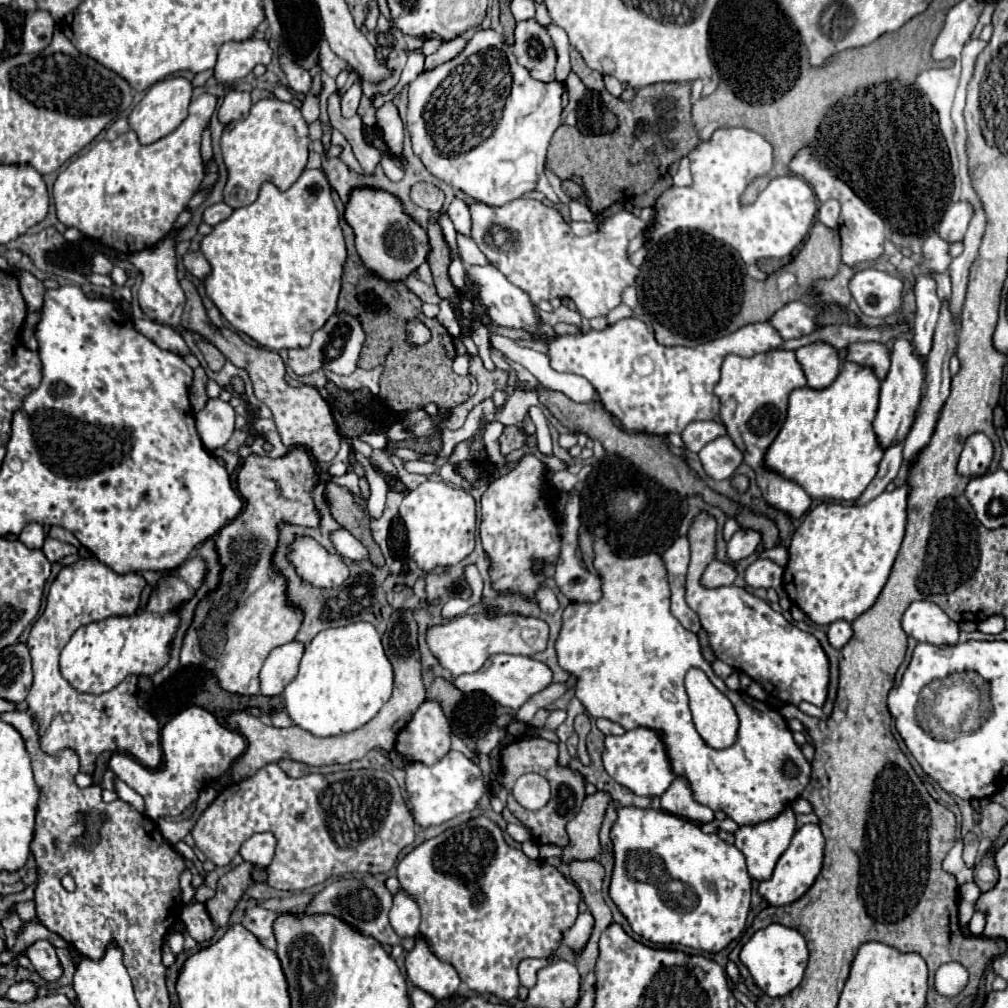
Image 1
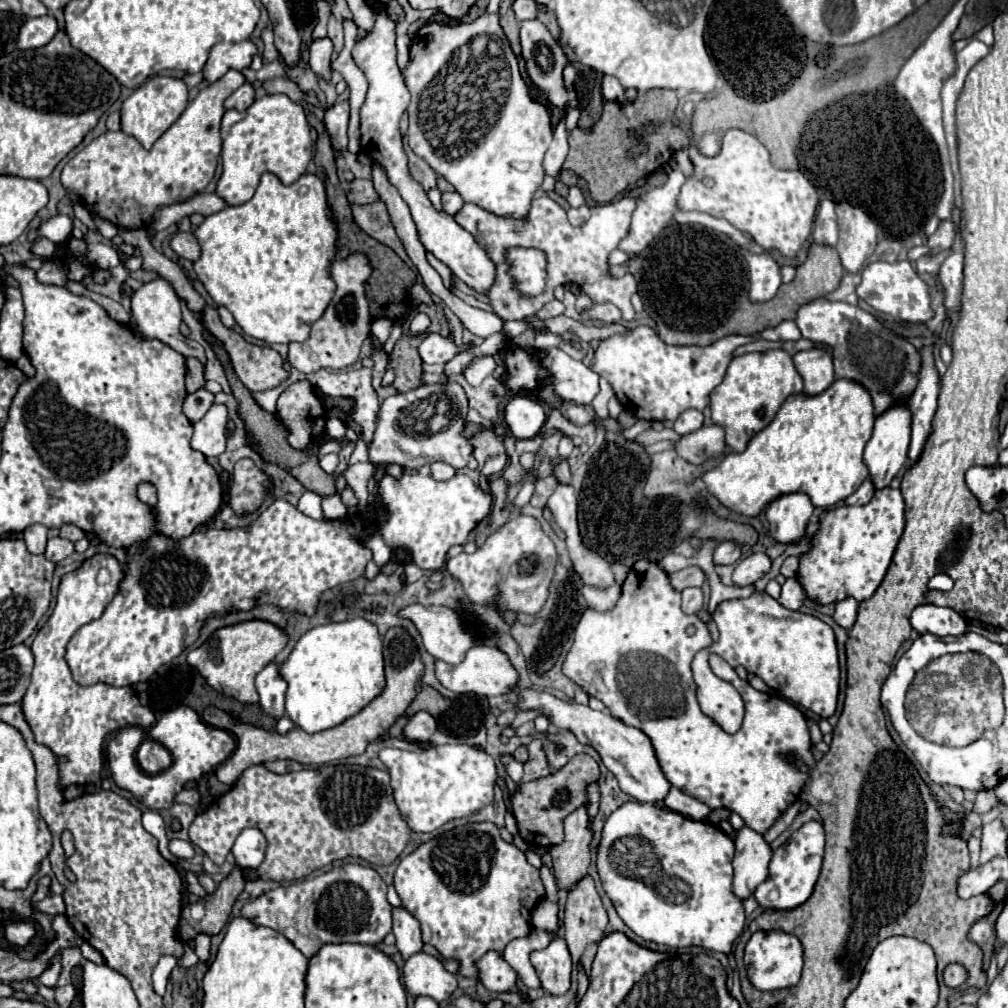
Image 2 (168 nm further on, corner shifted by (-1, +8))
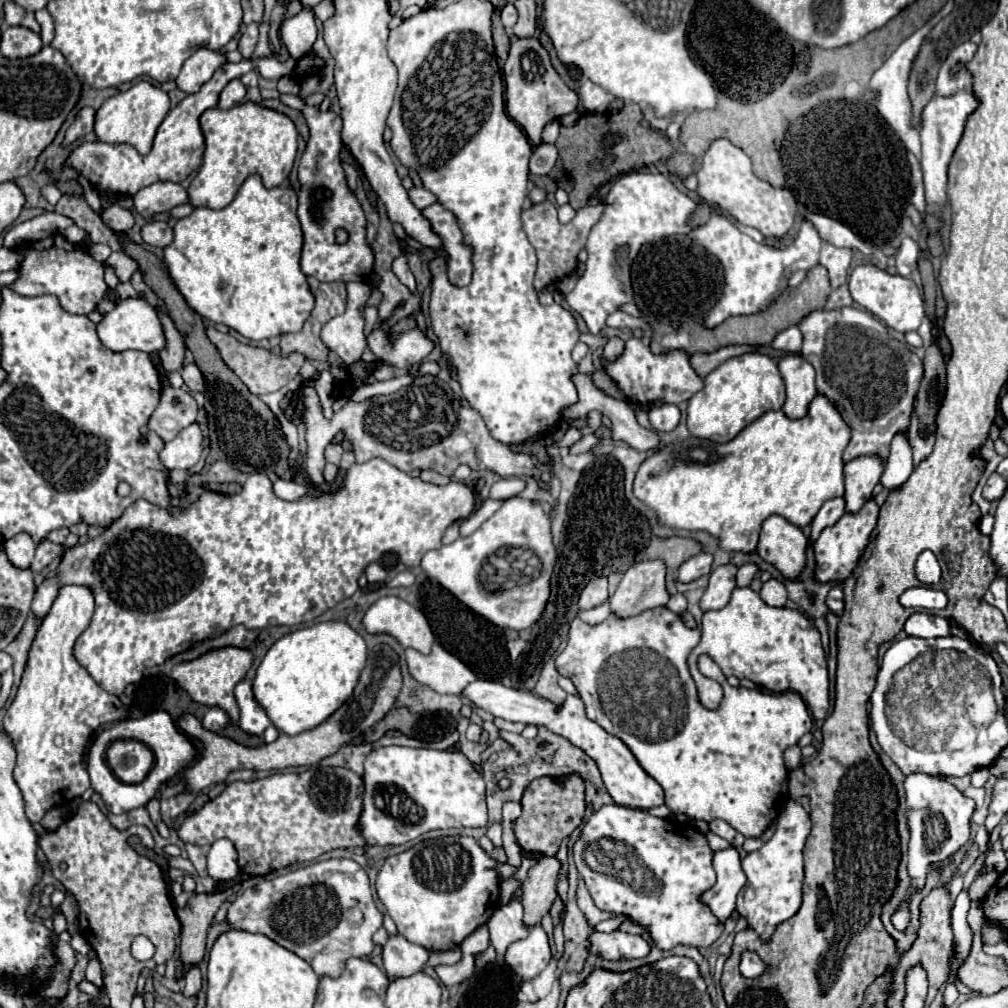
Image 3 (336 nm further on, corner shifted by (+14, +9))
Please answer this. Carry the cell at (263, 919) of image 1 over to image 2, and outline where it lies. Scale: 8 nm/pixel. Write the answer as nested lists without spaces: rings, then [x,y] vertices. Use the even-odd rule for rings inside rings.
[[[346,863],[312,879],[270,889],[248,901],[242,907],[242,917],[284,933],[306,957],[314,957],[326,943],[378,945],[392,931],[386,883],[372,867],[358,863]]]

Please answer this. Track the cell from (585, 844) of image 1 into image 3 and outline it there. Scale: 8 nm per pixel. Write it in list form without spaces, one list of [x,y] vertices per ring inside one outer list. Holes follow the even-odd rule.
[[[541,856],[537,864],[529,870],[527,878],[521,884],[523,890],[523,922],[527,926],[539,924],[541,918],[551,910],[557,894],[557,876],[561,862],[553,856]]]

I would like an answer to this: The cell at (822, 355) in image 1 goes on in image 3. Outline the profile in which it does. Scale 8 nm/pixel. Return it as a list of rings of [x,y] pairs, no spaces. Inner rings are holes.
[[[787,354],[781,358],[783,382],[787,386],[787,400],[783,412],[789,418],[801,418],[807,414],[809,402],[815,398],[815,368],[801,354]]]

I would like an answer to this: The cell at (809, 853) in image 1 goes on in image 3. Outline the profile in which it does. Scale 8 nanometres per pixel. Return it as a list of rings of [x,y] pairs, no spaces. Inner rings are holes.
[[[787,802],[779,816],[777,830],[769,842],[759,850],[749,852],[743,858],[743,870],[747,874],[747,884],[737,896],[737,912],[747,918],[749,926],[767,940],[775,926],[791,918],[801,906],[801,884],[803,884],[803,846],[811,832],[811,822],[807,812],[797,802]]]

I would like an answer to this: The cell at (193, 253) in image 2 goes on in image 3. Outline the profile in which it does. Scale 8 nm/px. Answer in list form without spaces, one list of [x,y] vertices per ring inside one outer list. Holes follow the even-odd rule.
[[[153,220],[153,222],[147,222],[143,226],[141,236],[151,246],[167,248],[173,242],[173,228],[167,222],[163,222],[163,220]]]

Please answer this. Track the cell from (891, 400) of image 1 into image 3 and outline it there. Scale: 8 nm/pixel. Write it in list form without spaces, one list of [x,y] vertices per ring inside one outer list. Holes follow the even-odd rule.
[[[859,456],[845,464],[845,500],[847,512],[857,512],[873,494],[873,488],[881,480],[883,460],[881,456]]]

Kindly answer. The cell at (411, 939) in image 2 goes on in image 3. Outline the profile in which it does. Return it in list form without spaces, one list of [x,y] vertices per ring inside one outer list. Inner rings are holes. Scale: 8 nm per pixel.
[[[401,934],[389,936],[387,944],[383,946],[383,964],[391,980],[423,970],[427,958],[429,950],[405,940]]]

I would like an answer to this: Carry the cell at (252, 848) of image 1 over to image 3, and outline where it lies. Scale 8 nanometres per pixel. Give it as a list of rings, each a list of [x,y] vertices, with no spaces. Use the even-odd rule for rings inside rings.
[[[221,838],[211,846],[207,856],[207,870],[215,880],[231,880],[237,876],[237,848],[233,848],[231,840]]]

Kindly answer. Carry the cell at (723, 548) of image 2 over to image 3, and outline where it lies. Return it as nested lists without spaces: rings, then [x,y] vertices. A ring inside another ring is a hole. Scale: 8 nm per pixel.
[[[699,552],[695,556],[691,556],[689,560],[685,560],[677,572],[677,580],[681,582],[691,582],[703,574],[711,572],[711,564],[713,564],[713,556],[707,552]]]

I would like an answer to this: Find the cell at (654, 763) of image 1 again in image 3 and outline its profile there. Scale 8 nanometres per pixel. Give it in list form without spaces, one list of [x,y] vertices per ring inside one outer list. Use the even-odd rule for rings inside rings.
[[[475,680],[465,688],[463,694],[471,700],[473,706],[491,712],[495,718],[543,726],[557,736],[565,736],[573,746],[581,748],[587,756],[591,756],[597,762],[603,784],[617,804],[629,806],[629,808],[641,808],[641,810],[649,810],[653,806],[663,804],[661,786],[641,768],[641,764],[637,762],[633,752],[617,736],[605,732],[601,726],[597,726],[597,722],[587,718],[583,700],[579,696],[567,696],[565,702],[561,706],[557,706],[551,700],[537,696],[535,692],[507,688],[495,680]]]

